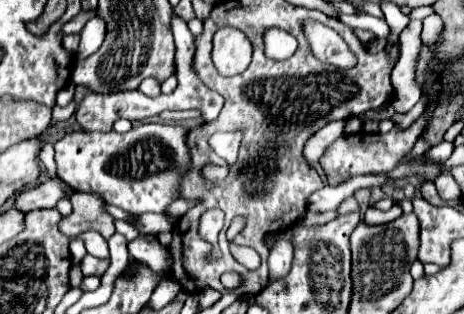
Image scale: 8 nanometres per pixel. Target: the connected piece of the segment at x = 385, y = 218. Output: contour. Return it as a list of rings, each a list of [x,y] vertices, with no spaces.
[[[393,206],[389,212],[379,212],[379,210],[375,210],[375,208],[369,208],[369,210],[365,212],[363,222],[369,224],[369,226],[373,226],[373,224],[387,224],[387,222],[399,218],[401,214],[403,214],[403,212],[401,212],[399,206]]]

